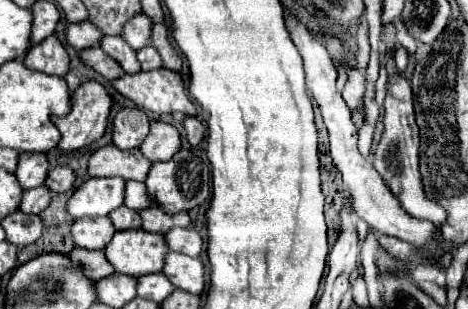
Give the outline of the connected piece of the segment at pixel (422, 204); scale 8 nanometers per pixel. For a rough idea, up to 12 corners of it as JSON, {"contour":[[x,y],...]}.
{"contour":[[389,80],[385,132],[373,166],[415,218],[437,228],[445,210],[427,200],[411,84]]}

